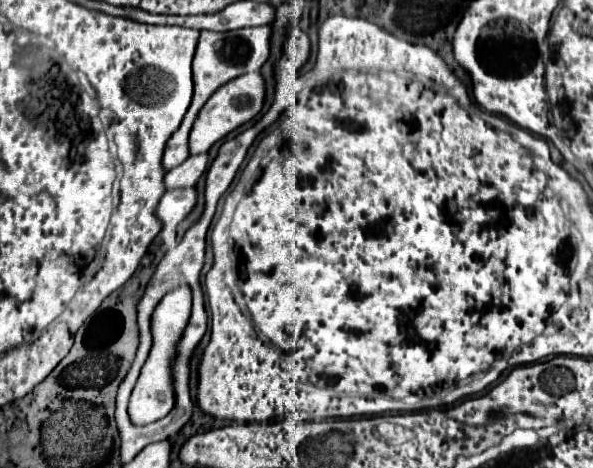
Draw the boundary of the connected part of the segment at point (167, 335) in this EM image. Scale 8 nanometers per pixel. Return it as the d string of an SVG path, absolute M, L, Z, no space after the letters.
M179 287L179 291L167 293L159 307L153 313L153 347L147 357L147 363L141 369L137 385L129 401L129 417L135 425L147 425L157 419L163 419L175 407L175 387L173 387L173 361L177 357L177 343L183 337L183 331L191 315L191 289Z

